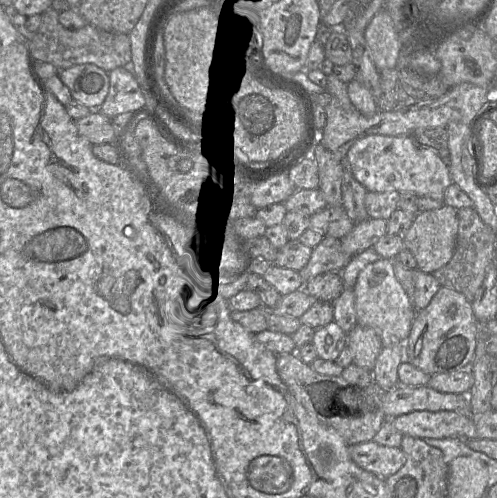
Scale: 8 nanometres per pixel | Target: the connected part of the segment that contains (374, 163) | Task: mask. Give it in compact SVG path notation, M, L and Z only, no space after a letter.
M368 135L357 139L346 154L346 165L355 179L370 192L413 192L418 197L443 201L446 189L453 183L448 165L431 147L420 144L414 136Z

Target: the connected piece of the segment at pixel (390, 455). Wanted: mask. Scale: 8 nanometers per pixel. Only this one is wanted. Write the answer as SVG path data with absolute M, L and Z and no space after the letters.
M370 440L349 446L351 459L362 469L383 479L398 472L406 463L400 447L389 447Z

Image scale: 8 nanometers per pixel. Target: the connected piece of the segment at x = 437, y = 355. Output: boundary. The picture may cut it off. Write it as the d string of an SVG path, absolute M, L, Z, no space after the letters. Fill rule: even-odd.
M441 286L430 303L417 311L408 337L409 363L423 372L434 375L469 369L475 355L479 338L479 322L474 316L472 302L464 294ZM451 305L456 305L455 315L449 314Z

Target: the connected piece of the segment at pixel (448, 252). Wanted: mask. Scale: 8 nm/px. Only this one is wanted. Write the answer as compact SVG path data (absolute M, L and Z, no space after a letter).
M444 204L439 209L416 214L411 227L403 235L403 241L405 248L413 253L419 270L432 274L451 260L455 250L458 225L458 210L449 205Z

